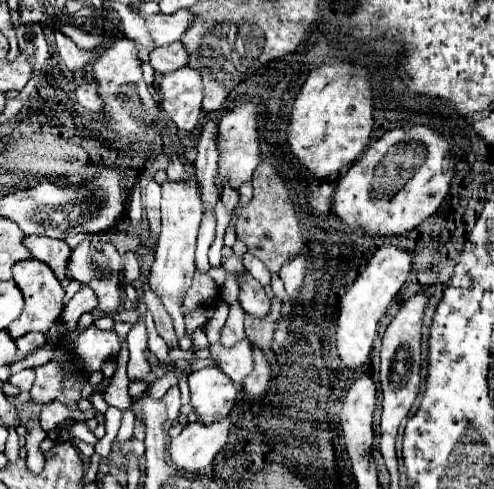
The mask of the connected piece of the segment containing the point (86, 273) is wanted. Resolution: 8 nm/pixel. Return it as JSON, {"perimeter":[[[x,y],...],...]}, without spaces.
{"perimeter":[[[83,241],[73,249],[73,279],[89,285],[97,293],[99,309],[107,315],[115,315],[121,305],[123,305],[123,289],[121,289],[121,269],[123,269],[123,259],[117,253],[117,249],[111,243],[103,241]]]}

